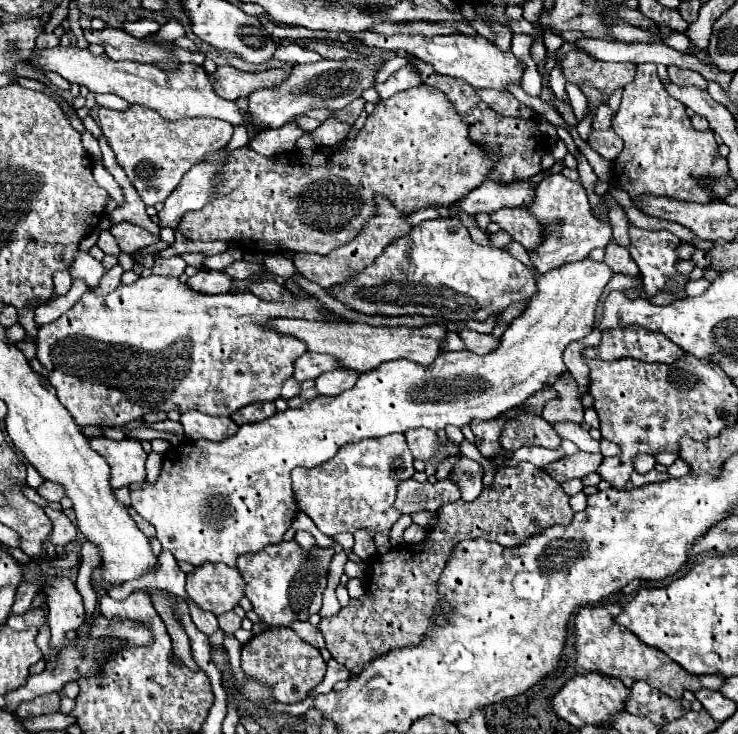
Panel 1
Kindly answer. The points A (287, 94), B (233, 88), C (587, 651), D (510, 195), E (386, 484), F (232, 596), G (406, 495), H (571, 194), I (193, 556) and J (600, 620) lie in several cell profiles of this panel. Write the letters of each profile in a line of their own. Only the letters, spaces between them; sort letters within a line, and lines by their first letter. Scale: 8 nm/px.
A
B
C J
D
E
F
G
H
I

